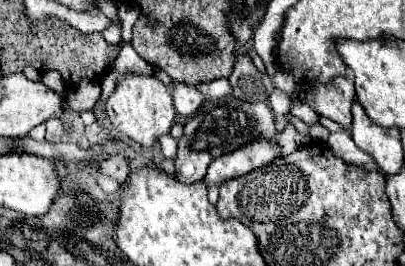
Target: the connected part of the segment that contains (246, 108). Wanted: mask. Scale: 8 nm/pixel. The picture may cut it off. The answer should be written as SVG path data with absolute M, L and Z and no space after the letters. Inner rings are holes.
M232 96L220 100L204 100L194 118L184 126L184 136L178 142L178 158L176 158L176 176L184 184L200 182L206 176L206 168L210 158L218 158L222 154L230 154L258 138L274 140L278 134L276 118L272 108L266 102L246 102Z

